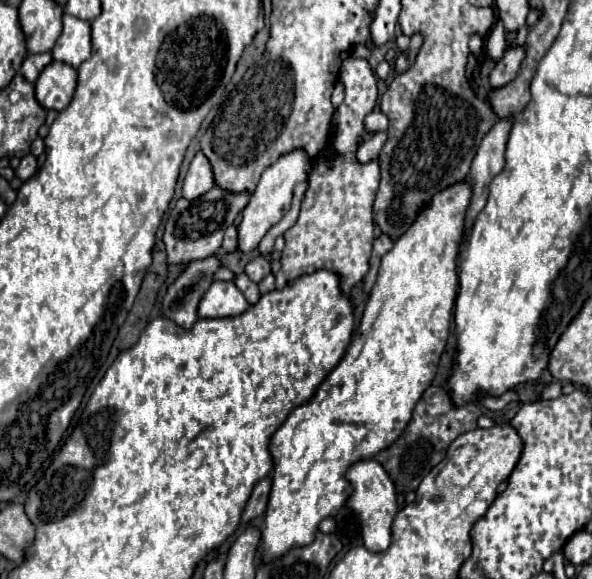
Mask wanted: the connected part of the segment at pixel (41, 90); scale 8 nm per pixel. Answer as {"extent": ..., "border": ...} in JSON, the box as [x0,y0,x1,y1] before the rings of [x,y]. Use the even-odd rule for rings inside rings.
{"extent":[36,61,76,111],"border":[[[52,61],[44,67],[36,81],[36,101],[44,109],[62,111],[74,95],[76,89],[76,69],[66,63]]]}

